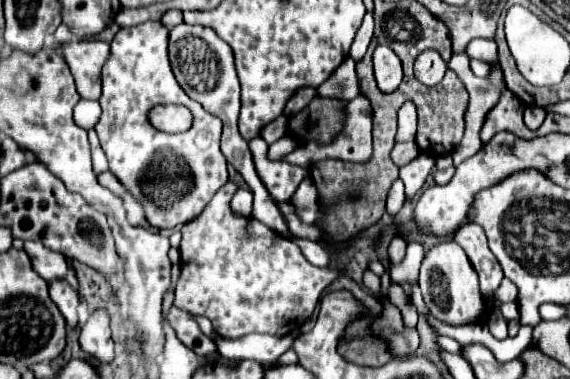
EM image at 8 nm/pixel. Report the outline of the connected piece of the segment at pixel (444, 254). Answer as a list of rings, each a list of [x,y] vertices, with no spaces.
[[[453,238],[443,240],[441,244],[435,244],[427,250],[421,264],[419,284],[421,284],[423,300],[427,302],[427,308],[433,312],[435,318],[445,320],[453,326],[461,326],[471,318],[479,316],[479,310],[481,310],[479,280],[465,250]]]

